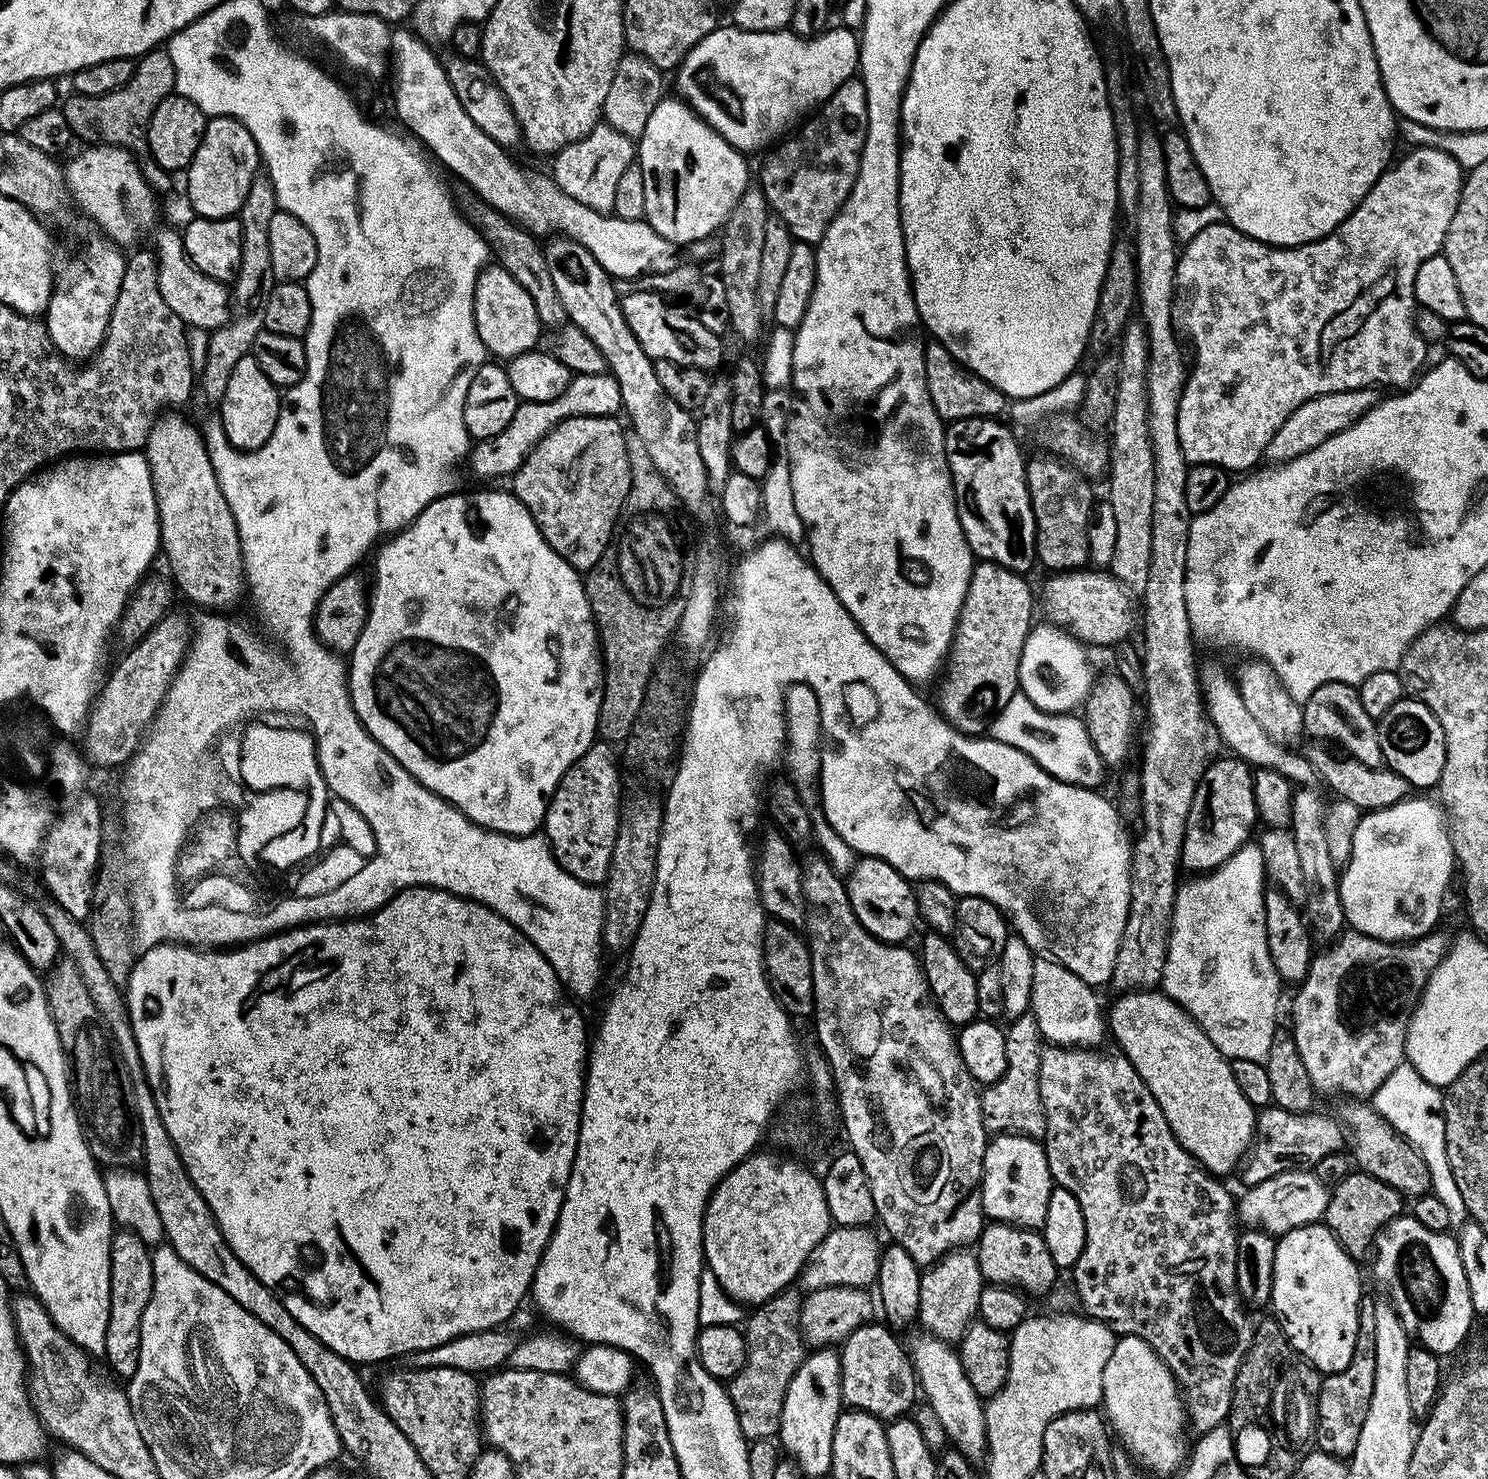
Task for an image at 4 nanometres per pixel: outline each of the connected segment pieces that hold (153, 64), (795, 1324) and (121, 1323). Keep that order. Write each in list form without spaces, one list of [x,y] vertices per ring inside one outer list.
[[[167,50],[145,52],[135,61],[136,69],[130,74],[126,86],[115,88],[110,94],[97,96],[69,95],[69,100],[62,104],[66,123],[70,125],[73,137],[85,145],[112,144],[115,148],[129,150],[143,149],[146,144],[150,118],[158,110],[162,98],[173,95],[176,90],[174,62],[170,62]]]
[[[785,1290],[778,1296],[771,1296],[764,1304],[755,1305],[751,1309],[752,1317],[747,1317],[746,1343],[748,1357],[744,1359],[742,1370],[727,1385],[728,1397],[732,1399],[734,1410],[738,1414],[738,1426],[745,1440],[772,1440],[780,1431],[782,1406],[786,1402],[786,1390],[794,1378],[794,1374],[802,1366],[806,1355],[806,1345],[800,1333],[800,1301],[801,1293]]]
[[[127,1230],[113,1231],[110,1242],[110,1318],[106,1318],[106,1342],[102,1359],[121,1376],[121,1381],[131,1379],[138,1368],[138,1354],[142,1350],[142,1314],[146,1314],[146,1305],[154,1290],[154,1266],[149,1245],[144,1244],[138,1234]]]

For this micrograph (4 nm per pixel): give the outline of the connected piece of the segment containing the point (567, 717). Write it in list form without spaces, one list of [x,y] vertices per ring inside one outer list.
[[[511,491],[504,492],[460,492],[457,496],[445,494],[439,496],[418,518],[413,520],[407,528],[395,533],[391,537],[389,544],[381,543],[379,545],[380,553],[376,556],[376,581],[370,584],[370,599],[368,601],[368,617],[358,638],[358,642],[352,647],[350,653],[350,663],[348,670],[348,692],[352,695],[352,704],[355,706],[356,713],[360,721],[364,724],[364,729],[369,732],[381,746],[387,750],[408,773],[418,781],[426,790],[438,794],[446,802],[450,802],[459,812],[466,814],[470,822],[478,826],[487,828],[489,832],[501,832],[507,836],[531,836],[541,831],[544,823],[544,815],[548,809],[548,802],[552,795],[556,793],[556,788],[560,785],[560,780],[570,770],[572,763],[597,739],[598,729],[600,727],[600,703],[604,693],[604,669],[602,667],[602,657],[598,647],[598,637],[596,635],[596,621],[592,619],[592,611],[588,605],[588,599],[584,593],[584,581],[581,573],[575,568],[571,568],[558,553],[555,552],[546,542],[546,538],[540,533],[540,528],[534,522],[534,518],[526,510],[526,506],[518,497],[512,495]]]

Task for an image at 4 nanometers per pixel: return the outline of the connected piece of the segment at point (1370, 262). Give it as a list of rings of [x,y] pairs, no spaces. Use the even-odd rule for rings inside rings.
[[[1412,148],[1399,160],[1400,157],[1381,174],[1378,182],[1374,182],[1374,186],[1366,194],[1366,198],[1362,198],[1360,205],[1330,235],[1323,236],[1321,240],[1300,244],[1297,248],[1278,248],[1275,244],[1264,244],[1242,234],[1227,222],[1211,224],[1191,233],[1192,241],[1185,248],[1183,245],[1176,261],[1177,289],[1181,293],[1192,292],[1188,296],[1188,336],[1192,339],[1193,350],[1196,351],[1196,361],[1190,364],[1190,371],[1187,373],[1178,402],[1178,440],[1189,465],[1213,464],[1227,468],[1232,474],[1255,469],[1255,464],[1265,459],[1267,444],[1278,433],[1279,427],[1304,402],[1338,390],[1374,388],[1385,386],[1384,384],[1389,384],[1392,390],[1400,390],[1417,379],[1418,373],[1425,367],[1424,359],[1428,356],[1430,345],[1419,336],[1419,330],[1416,328],[1414,308],[1411,304],[1414,277],[1423,261],[1437,255],[1443,249],[1450,221],[1454,218],[1454,210],[1460,201],[1466,172],[1458,161],[1450,158],[1450,154],[1437,148]]]

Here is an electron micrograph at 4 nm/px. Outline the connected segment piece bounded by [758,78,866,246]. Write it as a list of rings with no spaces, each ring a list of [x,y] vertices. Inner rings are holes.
[[[853,78],[842,82],[834,94],[824,101],[803,121],[797,136],[789,135],[781,139],[771,149],[764,160],[764,169],[760,172],[758,187],[764,192],[769,209],[792,231],[793,241],[802,244],[819,244],[830,222],[846,202],[854,182],[858,178],[858,166],[862,146],[866,142],[866,86],[864,81]]]

